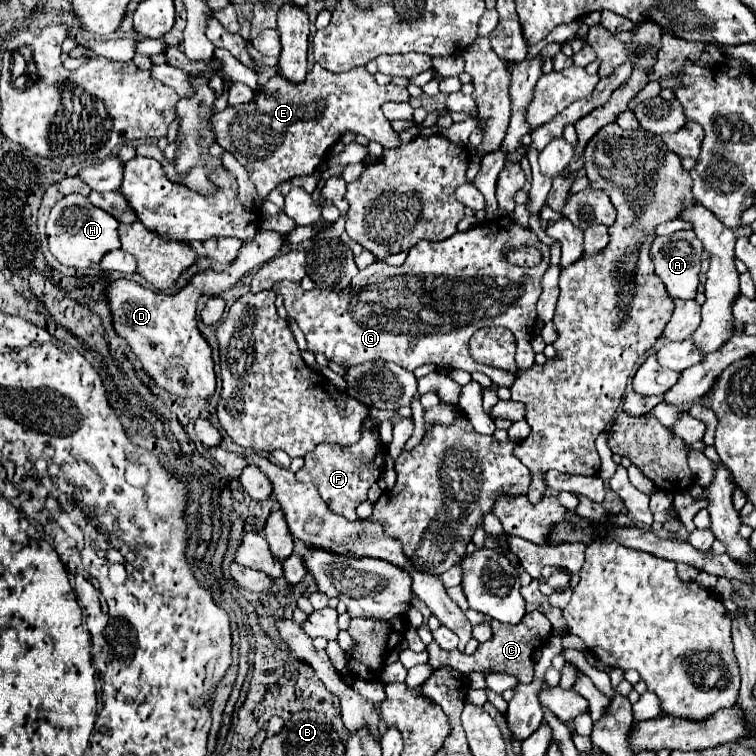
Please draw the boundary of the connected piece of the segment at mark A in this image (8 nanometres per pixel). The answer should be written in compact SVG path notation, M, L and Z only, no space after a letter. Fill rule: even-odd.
M680 230L670 236L658 236L650 246L650 256L656 266L654 274L664 282L664 288L672 298L692 300L696 296L702 262L702 242L696 238L696 234L692 234L692 230Z

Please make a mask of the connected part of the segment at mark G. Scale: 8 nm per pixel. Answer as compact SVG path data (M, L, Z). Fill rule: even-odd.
M500 216L490 222L476 224L466 232L456 232L444 242L420 242L408 252L408 258L402 266L388 266L386 262L374 262L368 268L360 270L352 280L352 286L344 294L324 292L320 288L302 290L300 284L290 280L280 282L280 294L284 296L286 312L296 318L300 330L306 336L310 352L322 352L328 360L348 368L368 360L396 362L408 372L414 372L422 364L448 366L466 372L482 372L494 384L510 388L514 382L512 372L492 370L488 366L476 364L468 352L470 336L482 326L504 326L512 330L518 344L516 364L526 370L534 364L534 350L530 346L532 330L536 322L536 302L542 292L542 276L550 264L550 248L538 240L526 226L514 222L512 218ZM506 246L536 246L542 252L542 262L534 268L516 268L506 266L506 278L502 278L502 248Z

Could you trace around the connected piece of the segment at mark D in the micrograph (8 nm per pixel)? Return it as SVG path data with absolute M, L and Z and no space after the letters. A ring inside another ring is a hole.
M260 230L252 242L244 242L242 250L232 262L230 272L198 272L178 294L158 294L142 288L132 280L116 280L106 288L112 308L114 330L126 338L132 352L140 358L150 378L164 390L178 396L208 398L216 388L216 374L212 362L212 350L204 336L196 328L196 302L200 296L218 296L232 288L246 272L258 264L270 262L284 246L284 234L272 230Z

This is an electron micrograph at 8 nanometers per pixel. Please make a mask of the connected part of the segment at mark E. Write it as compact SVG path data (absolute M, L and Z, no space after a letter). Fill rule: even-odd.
M314 64L314 68L306 74L306 80L300 84L292 84L282 74L276 74L274 78L268 80L268 84L264 86L264 92L256 94L252 102L228 106L226 110L214 114L210 120L210 130L214 132L216 142L224 150L232 152L234 158L248 170L248 176L258 190L258 196L264 198L280 182L288 182L296 176L312 174L314 170L318 170L318 166L328 158L330 148L340 140L340 136L344 132L362 134L370 140L376 140L386 150L398 148L402 144L402 140L400 140L398 132L392 130L392 126L386 120L386 116L382 114L380 106L388 100L408 102L408 98L410 98L410 94L406 88L396 86L396 84L380 86L366 68L354 68L354 70L348 70L342 74L332 74L332 72L324 70L320 64Z

